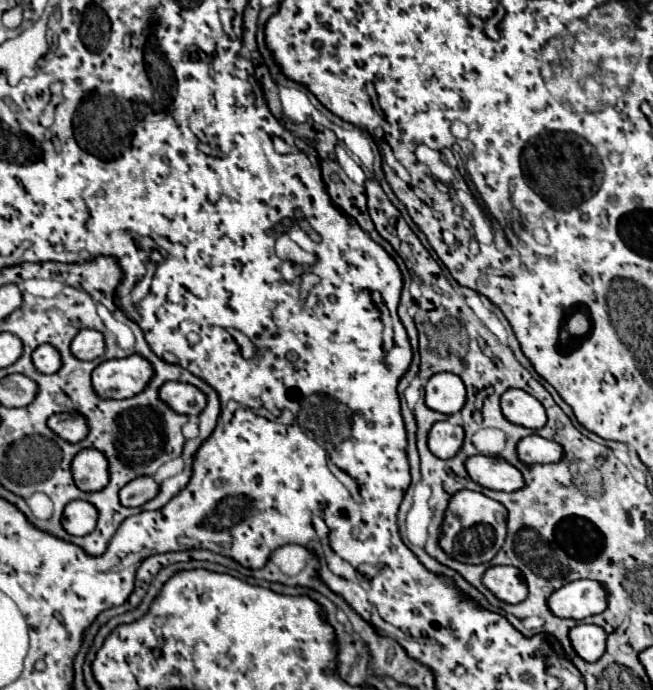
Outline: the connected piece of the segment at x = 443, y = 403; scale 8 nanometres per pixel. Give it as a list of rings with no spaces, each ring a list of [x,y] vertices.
[[[452,373],[430,377],[426,383],[426,405],[444,415],[458,413],[464,405],[464,383],[460,383],[460,377]]]

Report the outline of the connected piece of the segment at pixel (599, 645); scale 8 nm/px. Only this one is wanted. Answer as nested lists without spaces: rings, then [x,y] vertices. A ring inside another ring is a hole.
[[[576,625],[574,629],[570,629],[568,639],[576,655],[580,655],[588,663],[598,661],[606,651],[606,635],[596,625]]]

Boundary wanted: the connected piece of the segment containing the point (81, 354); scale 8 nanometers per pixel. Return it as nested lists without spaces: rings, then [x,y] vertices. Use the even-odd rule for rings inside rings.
[[[80,331],[72,343],[70,351],[80,361],[92,361],[104,355],[104,337],[98,331]]]

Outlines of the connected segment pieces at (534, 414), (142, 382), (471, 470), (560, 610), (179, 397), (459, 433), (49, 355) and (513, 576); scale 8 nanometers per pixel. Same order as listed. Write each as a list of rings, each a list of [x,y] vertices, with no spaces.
[[[508,389],[500,397],[502,415],[514,423],[528,429],[540,429],[546,423],[546,411],[538,399],[520,389]]]
[[[140,355],[100,363],[92,371],[92,389],[102,399],[128,399],[138,395],[152,377],[152,365]]]
[[[474,455],[468,457],[464,463],[468,475],[478,485],[492,489],[492,491],[516,491],[524,487],[524,479],[516,467],[506,463],[500,457],[486,457]]]
[[[590,579],[566,583],[548,597],[548,609],[562,619],[586,619],[606,609],[604,589]]]
[[[164,383],[164,387],[158,389],[158,397],[176,413],[182,413],[188,417],[200,415],[206,403],[204,393],[196,391],[196,387],[188,383]]]
[[[438,421],[428,431],[428,449],[440,459],[450,459],[452,455],[456,455],[462,441],[464,429],[448,421]]]
[[[40,345],[34,349],[32,353],[32,363],[36,367],[38,373],[56,373],[60,369],[60,355],[56,355],[56,349],[54,347],[48,347],[48,345]]]
[[[504,565],[488,567],[482,577],[482,583],[504,603],[520,603],[528,595],[524,579],[520,571],[516,571],[516,567],[504,567]]]

